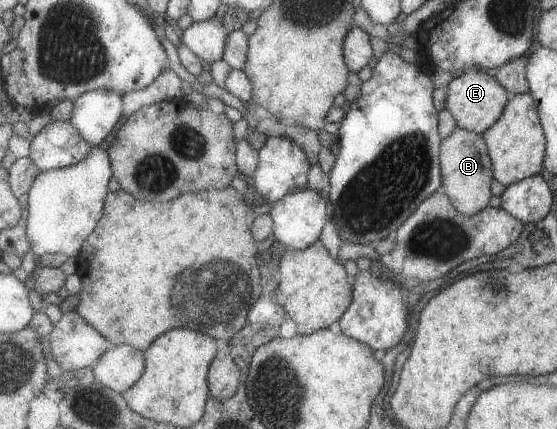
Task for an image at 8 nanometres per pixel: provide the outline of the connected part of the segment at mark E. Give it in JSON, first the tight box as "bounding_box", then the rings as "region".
{"bounding_box":[445,68,510,134],"region":[[[478,68],[460,72],[446,87],[445,108],[453,114],[457,128],[482,134],[489,126],[492,126],[500,114],[510,95],[507,90],[496,80]]]}

